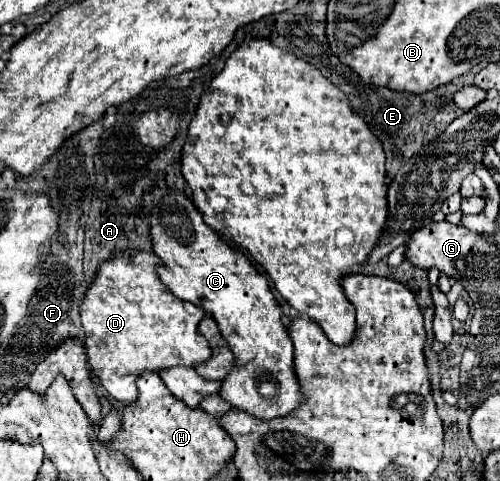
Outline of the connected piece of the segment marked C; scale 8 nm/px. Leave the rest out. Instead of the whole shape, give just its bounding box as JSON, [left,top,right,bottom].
[150,191,304,421]

